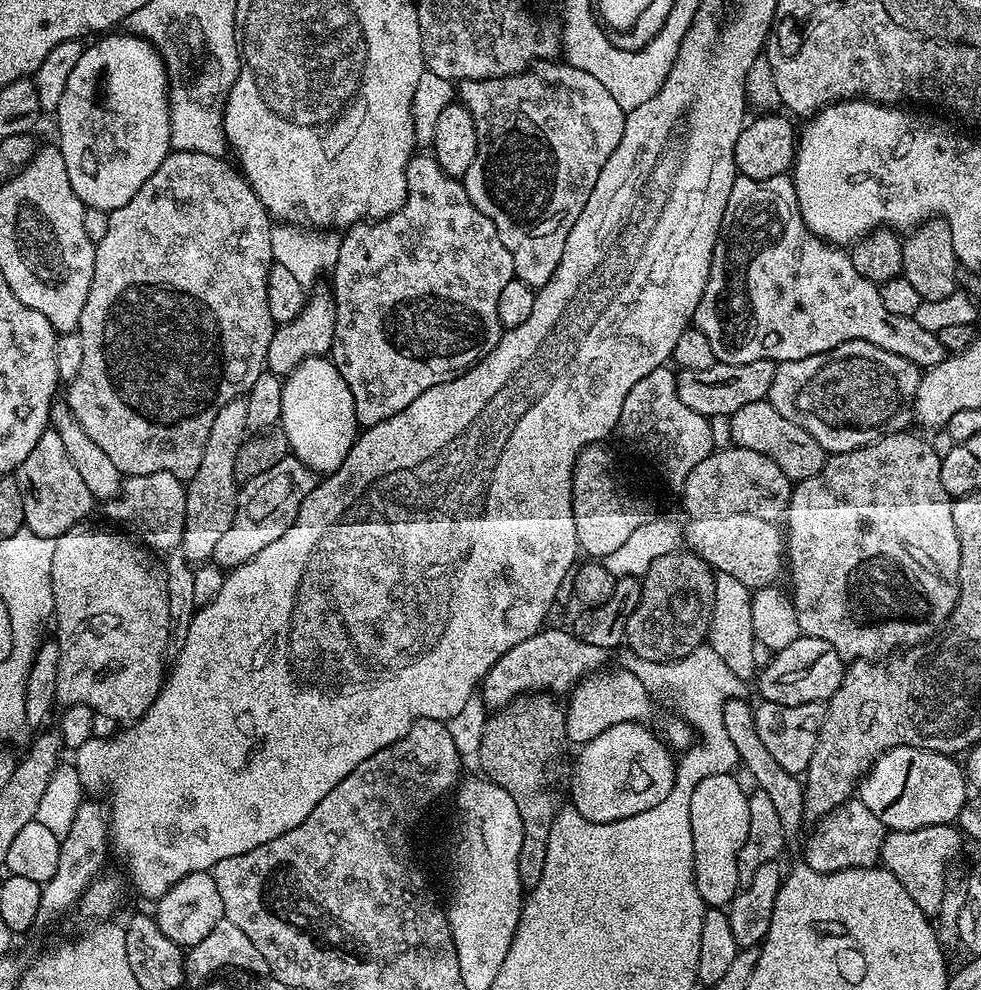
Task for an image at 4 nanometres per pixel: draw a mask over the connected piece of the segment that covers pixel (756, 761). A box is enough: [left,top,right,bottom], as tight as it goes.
[723,697,804,838]

